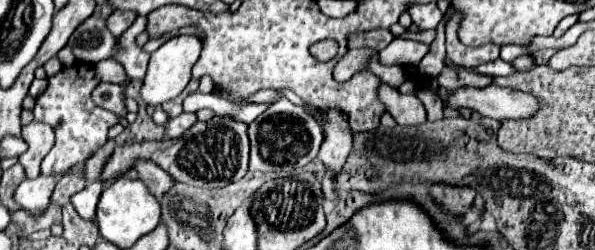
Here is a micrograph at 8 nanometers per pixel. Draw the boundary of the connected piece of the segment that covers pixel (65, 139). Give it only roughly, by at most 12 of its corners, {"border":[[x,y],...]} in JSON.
{"border":[[92,66],[58,72],[36,98],[56,146],[42,174],[58,180],[108,140],[118,116],[98,108]]}

